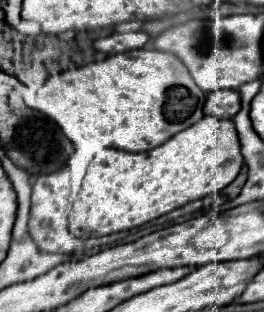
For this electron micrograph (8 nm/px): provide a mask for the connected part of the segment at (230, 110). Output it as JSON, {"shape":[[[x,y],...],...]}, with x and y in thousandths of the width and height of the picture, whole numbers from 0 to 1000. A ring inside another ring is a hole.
{"shape":[[[822,288],[799,295],[773,333],[777,369],[814,378],[883,378],[913,353],[913,314],[898,288]]]}

